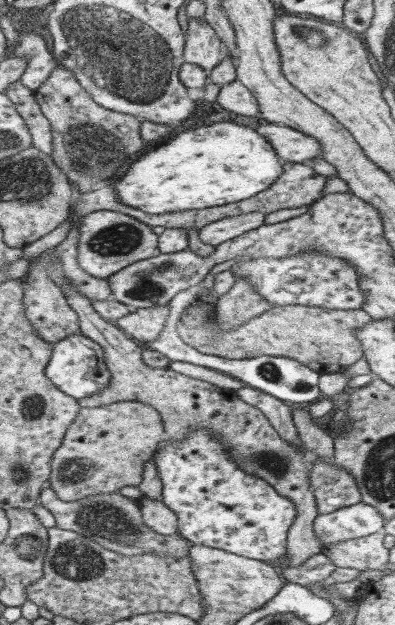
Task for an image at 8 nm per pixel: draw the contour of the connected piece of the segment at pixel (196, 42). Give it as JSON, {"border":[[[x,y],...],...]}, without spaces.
{"border":[[[202,16],[188,18],[182,55],[184,63],[196,64],[204,72],[220,62],[223,55],[221,40]]]}

